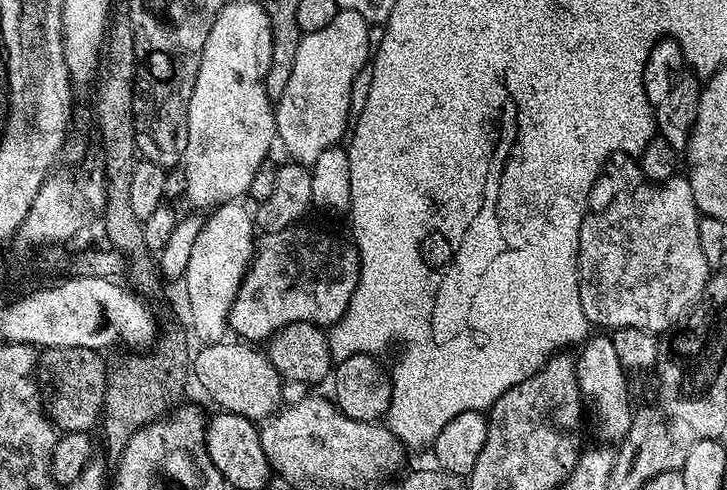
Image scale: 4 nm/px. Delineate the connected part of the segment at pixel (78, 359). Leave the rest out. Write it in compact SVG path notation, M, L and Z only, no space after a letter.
M46 348L38 356L38 379L46 389L46 411L48 419L61 433L91 433L92 427L99 425L104 410L104 391L108 365L105 357L95 348Z

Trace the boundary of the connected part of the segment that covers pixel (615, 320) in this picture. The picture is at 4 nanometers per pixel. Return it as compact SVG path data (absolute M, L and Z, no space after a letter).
M616 158L604 165L603 174L594 182L588 199L588 212L584 215L580 231L580 297L582 298L582 314L586 314L589 325L600 330L617 328L637 328L653 334L667 333L675 329L684 317L696 307L696 301L704 293L710 279L710 269L706 262L706 254L702 254L702 242L698 242L698 226L702 219L696 210L694 190L690 190L690 182L683 175L677 174L666 184L654 184L642 174L639 163L632 158Z

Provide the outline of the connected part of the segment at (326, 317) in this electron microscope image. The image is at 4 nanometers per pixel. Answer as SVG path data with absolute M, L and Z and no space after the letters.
M293 226L286 230L263 233L255 241L255 256L251 267L244 275L232 309L229 310L228 328L236 331L241 341L267 342L275 332L280 332L294 322L310 322L321 326L338 323L354 298L354 290L360 277L360 255L351 239L331 236L328 232L319 232L316 228Z

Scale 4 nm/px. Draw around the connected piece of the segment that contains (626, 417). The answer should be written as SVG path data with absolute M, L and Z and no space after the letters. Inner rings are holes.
M591 335L583 343L581 350L582 354L576 360L576 377L579 380L580 393L590 405L590 414L591 417L593 414L595 418L596 430L599 436L604 439L601 441L608 444L618 444L629 432L634 415L633 407L630 406L627 369L622 367L609 335Z

